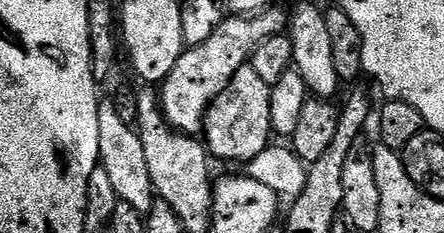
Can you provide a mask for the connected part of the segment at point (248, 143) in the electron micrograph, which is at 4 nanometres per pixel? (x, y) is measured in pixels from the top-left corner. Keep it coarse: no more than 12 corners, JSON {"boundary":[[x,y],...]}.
{"boundary":[[236,70],[206,111],[211,157],[271,147],[270,89]]}

